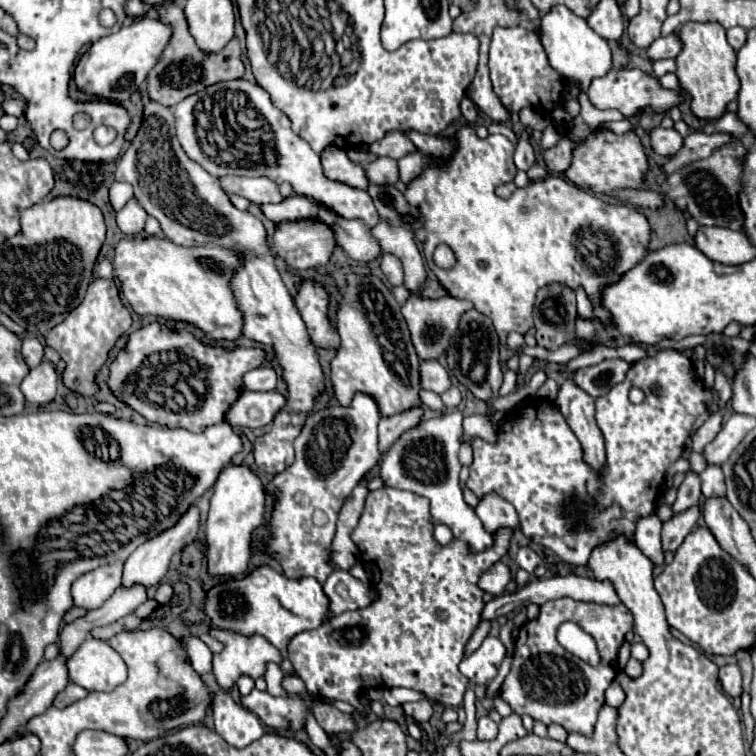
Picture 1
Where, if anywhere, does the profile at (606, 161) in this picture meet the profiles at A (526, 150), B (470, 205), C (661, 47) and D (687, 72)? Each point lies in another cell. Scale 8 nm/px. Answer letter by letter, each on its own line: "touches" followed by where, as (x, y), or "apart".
A: apart
B: touches (584, 189)
C: apart
D: apart

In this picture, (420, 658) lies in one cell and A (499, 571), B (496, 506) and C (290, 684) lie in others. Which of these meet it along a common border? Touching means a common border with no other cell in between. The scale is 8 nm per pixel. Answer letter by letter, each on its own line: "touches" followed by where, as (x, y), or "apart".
A: touches (481, 575)
B: touches (502, 530)
C: touches (303, 683)

